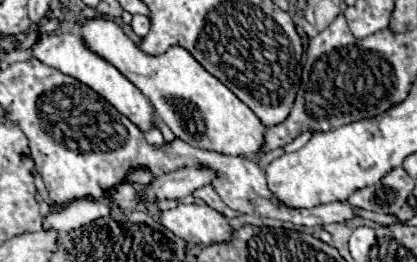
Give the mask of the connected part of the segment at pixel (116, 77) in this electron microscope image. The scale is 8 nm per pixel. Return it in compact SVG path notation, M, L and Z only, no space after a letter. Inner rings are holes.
M44 34L40 44L34 44L32 50L40 62L44 62L68 76L74 76L76 80L90 86L94 92L98 92L102 98L106 98L122 116L126 116L130 122L134 122L142 132L152 130L152 126L156 124L156 112L154 112L152 104L148 102L148 98L128 78L124 78L116 68L112 68L112 64L108 64L106 60L100 60L100 56L96 56L92 50L88 50L88 46L84 44L84 40L80 40L78 34L58 34L58 36Z

